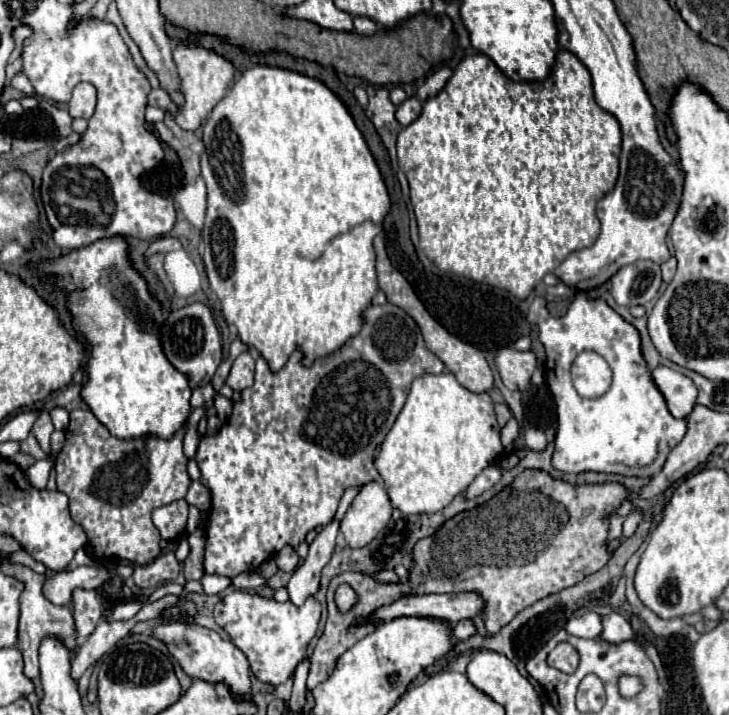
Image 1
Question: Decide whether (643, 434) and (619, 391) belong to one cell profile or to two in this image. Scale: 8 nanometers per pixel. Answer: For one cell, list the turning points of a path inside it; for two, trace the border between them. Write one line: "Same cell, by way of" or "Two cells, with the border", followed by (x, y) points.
Same cell, by way of (640, 446), (629, 443)

